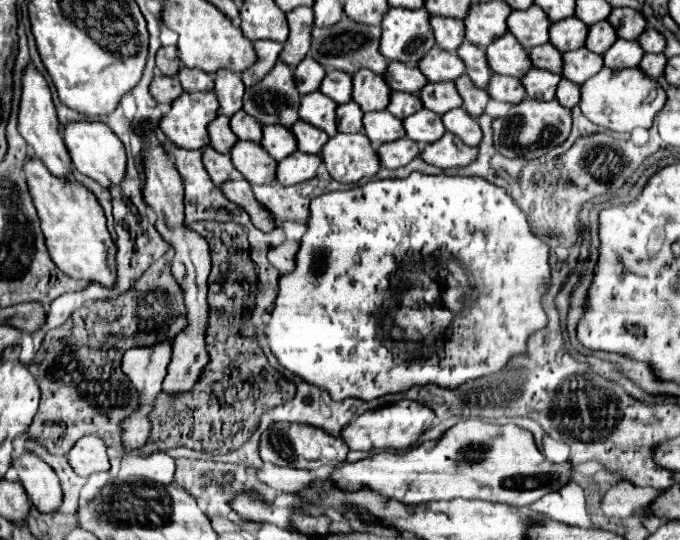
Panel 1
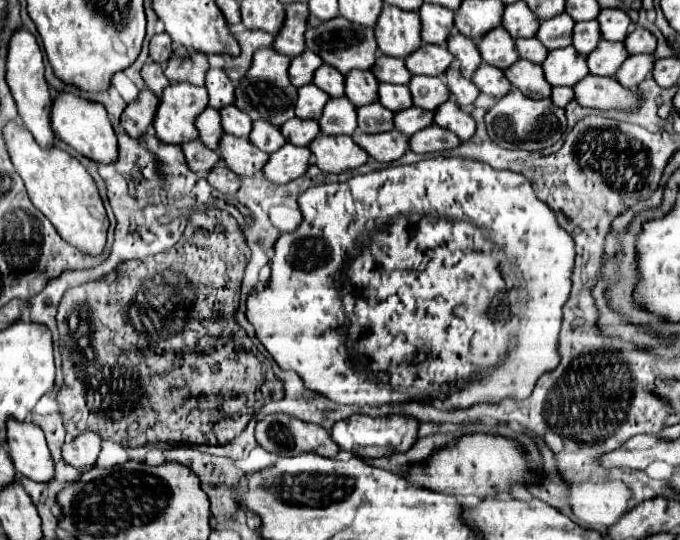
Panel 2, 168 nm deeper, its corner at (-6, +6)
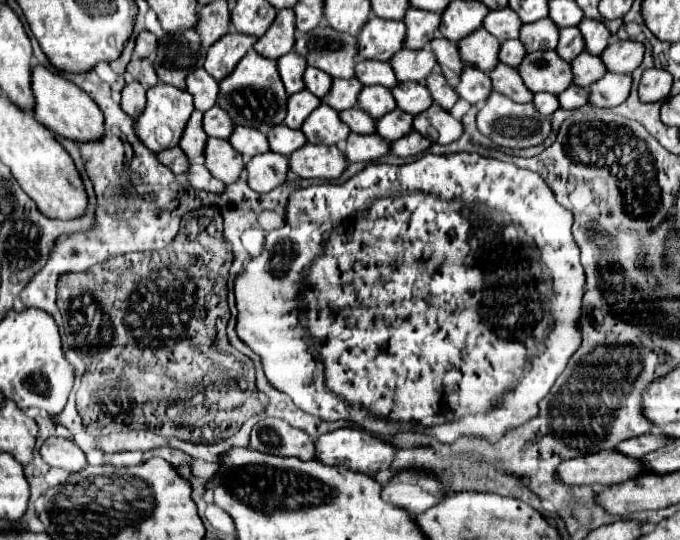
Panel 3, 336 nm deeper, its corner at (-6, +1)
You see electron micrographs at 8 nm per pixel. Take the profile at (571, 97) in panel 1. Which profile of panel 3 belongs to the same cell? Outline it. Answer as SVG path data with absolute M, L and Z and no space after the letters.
M536 93L534 95L534 105L538 105L540 113L546 115L546 117L552 115L560 107L558 95L552 95L552 93Z

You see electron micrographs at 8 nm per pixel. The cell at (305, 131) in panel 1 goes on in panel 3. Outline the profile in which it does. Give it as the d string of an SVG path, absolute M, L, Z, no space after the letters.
M276 125L274 129L268 129L266 137L270 141L270 149L280 155L290 155L308 143L302 131L290 129L286 125Z

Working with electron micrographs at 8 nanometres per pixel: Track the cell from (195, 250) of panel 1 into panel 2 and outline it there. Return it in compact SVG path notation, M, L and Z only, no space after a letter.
M148 88L140 90L138 98L134 102L130 102L126 106L126 110L122 112L122 118L120 118L122 128L130 136L136 136L136 138L142 136L148 130L154 114L156 114L156 108L158 108L156 94L152 94Z

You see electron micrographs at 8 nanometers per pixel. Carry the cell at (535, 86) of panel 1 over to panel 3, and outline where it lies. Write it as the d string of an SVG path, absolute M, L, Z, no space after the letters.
M498 63L490 71L490 79L492 79L494 91L498 91L498 93L502 93L502 95L506 95L518 103L532 103L534 93L524 85L518 69L508 67L504 63Z

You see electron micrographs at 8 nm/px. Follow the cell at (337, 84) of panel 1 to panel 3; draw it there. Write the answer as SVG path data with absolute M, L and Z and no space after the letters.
M308 67L306 73L304 73L304 83L306 83L308 91L312 91L314 95L318 95L322 99L322 97L326 97L330 93L332 77L328 73L322 73L320 69Z

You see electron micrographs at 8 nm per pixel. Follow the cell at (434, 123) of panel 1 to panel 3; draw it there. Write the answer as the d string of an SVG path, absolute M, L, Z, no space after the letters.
M394 109L394 111L386 113L384 117L380 117L376 121L376 127L386 129L386 133L378 131L380 137L384 137L386 141L396 141L412 131L412 123L414 123L414 115L404 113L402 109Z

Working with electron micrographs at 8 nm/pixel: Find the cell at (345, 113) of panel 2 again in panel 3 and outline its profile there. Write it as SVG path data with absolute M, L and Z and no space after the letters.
M322 103L302 125L306 139L310 143L322 145L338 145L342 147L350 135L350 127L340 119L340 113L330 105Z

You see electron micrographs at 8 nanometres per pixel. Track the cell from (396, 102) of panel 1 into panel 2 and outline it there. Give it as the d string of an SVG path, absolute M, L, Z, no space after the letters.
M378 84L378 102L392 112L412 106L410 90L406 86L396 86L396 84Z

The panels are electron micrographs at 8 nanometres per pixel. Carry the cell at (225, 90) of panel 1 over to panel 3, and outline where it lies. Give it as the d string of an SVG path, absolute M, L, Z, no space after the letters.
M196 69L194 73L190 73L190 77L186 79L186 91L192 93L194 97L194 107L196 109L212 109L218 101L218 93L220 93L220 87L218 87L218 81L206 73L206 69Z

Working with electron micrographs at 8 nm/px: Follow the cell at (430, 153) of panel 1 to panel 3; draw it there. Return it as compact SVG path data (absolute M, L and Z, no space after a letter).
M408 133L406 137L402 137L402 139L398 139L398 141L394 141L394 143L390 143L390 149L392 149L392 153L396 153L398 157L414 157L414 155L418 155L418 153L424 153L424 151L428 151L430 149L430 141L426 139L426 137L422 137L420 133Z

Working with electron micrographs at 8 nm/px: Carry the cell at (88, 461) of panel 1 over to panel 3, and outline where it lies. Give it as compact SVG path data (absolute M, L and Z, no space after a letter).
M50 437L40 449L42 459L50 467L66 467L70 471L82 471L86 467L84 451L70 439Z

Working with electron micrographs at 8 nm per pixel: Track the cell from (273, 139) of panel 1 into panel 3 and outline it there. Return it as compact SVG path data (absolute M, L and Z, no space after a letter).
M236 127L234 133L232 133L232 137L228 141L244 157L254 157L254 155L260 155L260 153L270 151L270 143L268 143L266 135L262 131L258 131L258 129Z

